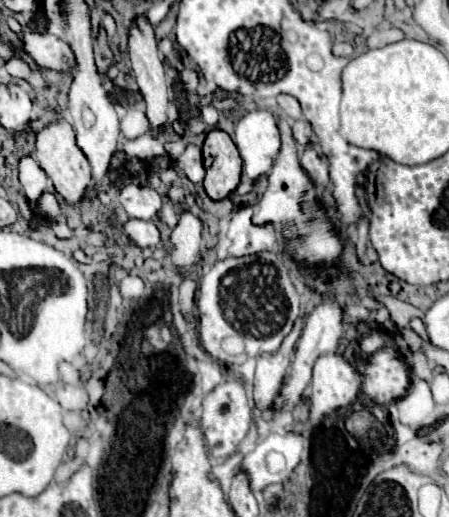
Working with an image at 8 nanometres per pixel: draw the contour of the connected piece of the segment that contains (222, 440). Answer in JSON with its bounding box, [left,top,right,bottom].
[201,381,253,457]

